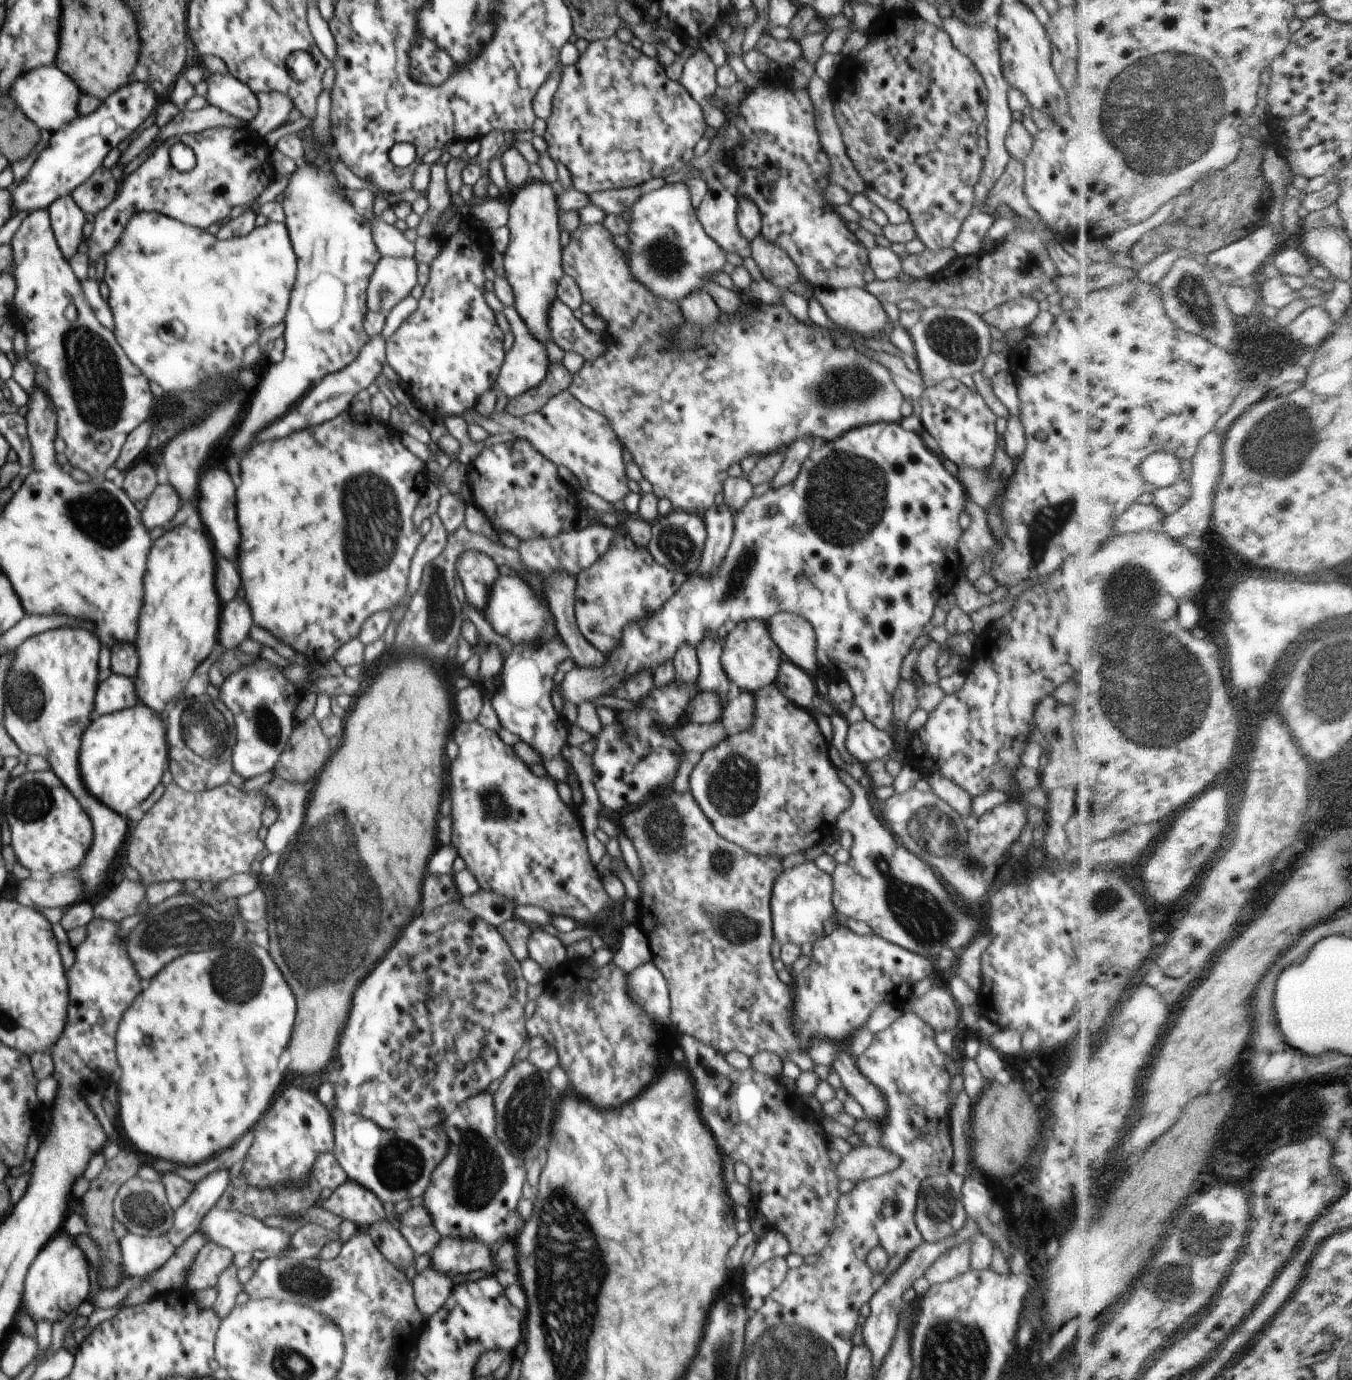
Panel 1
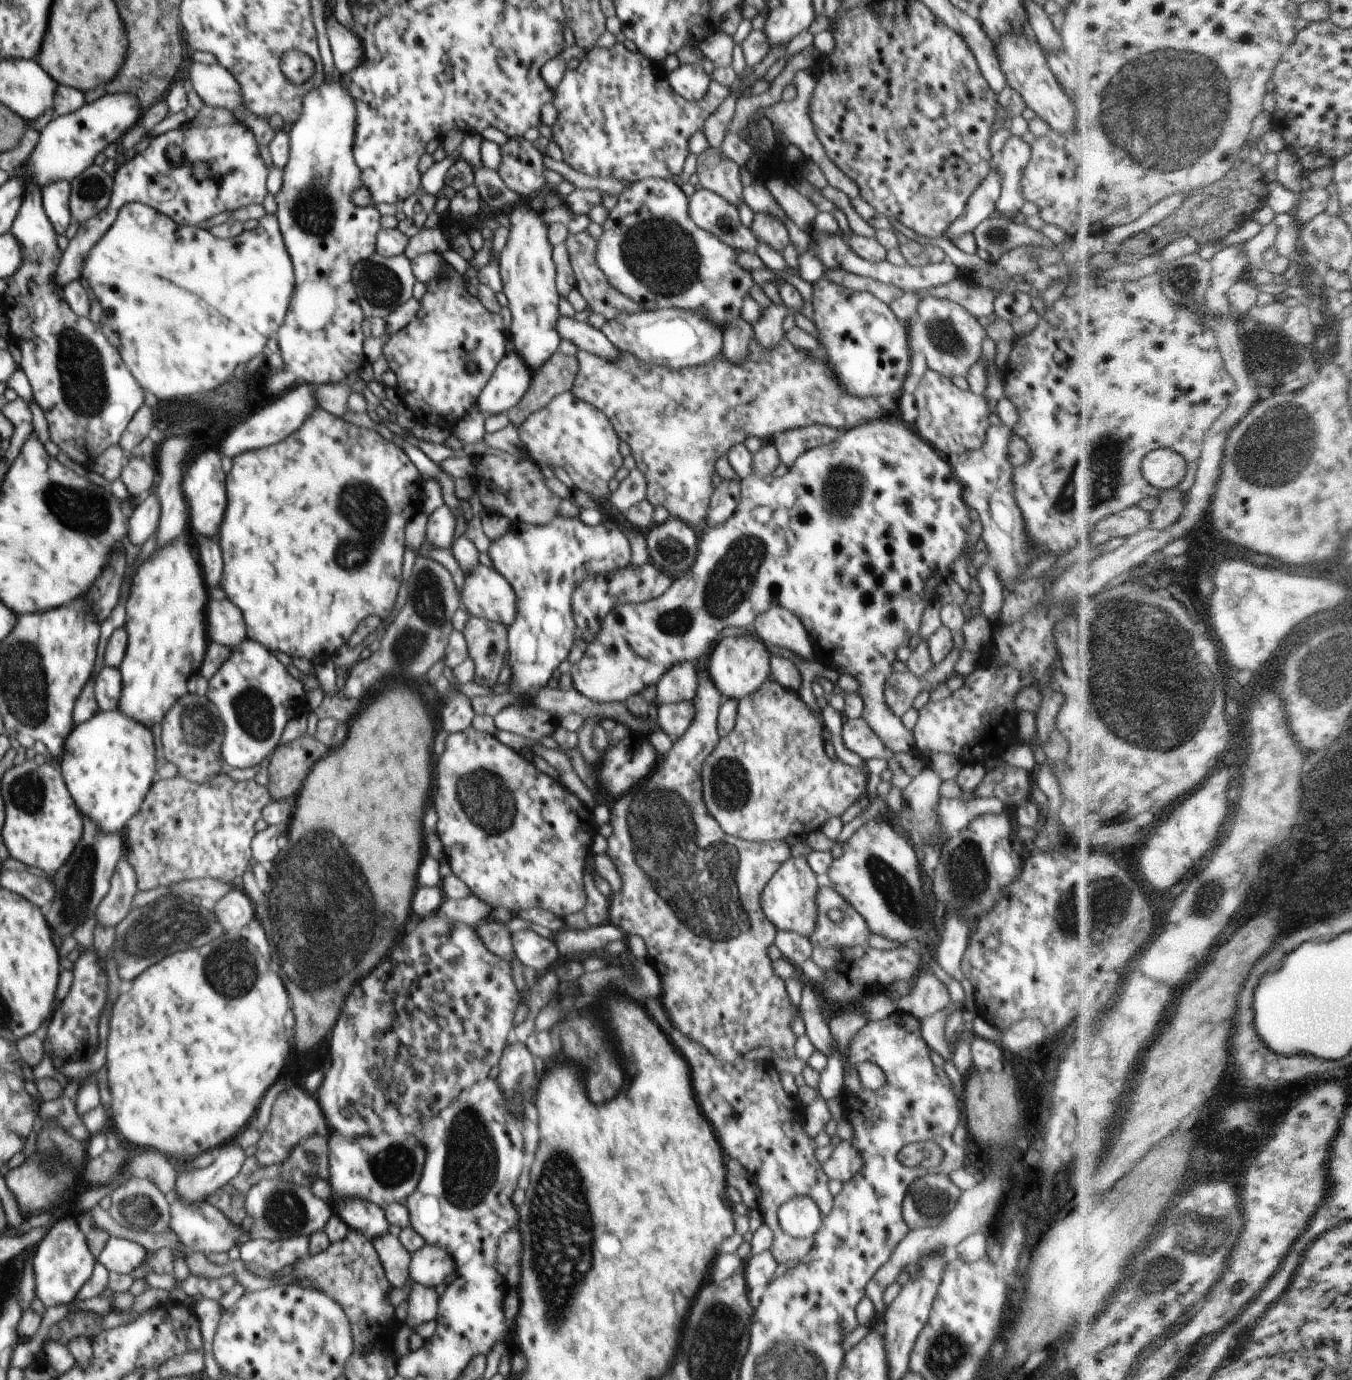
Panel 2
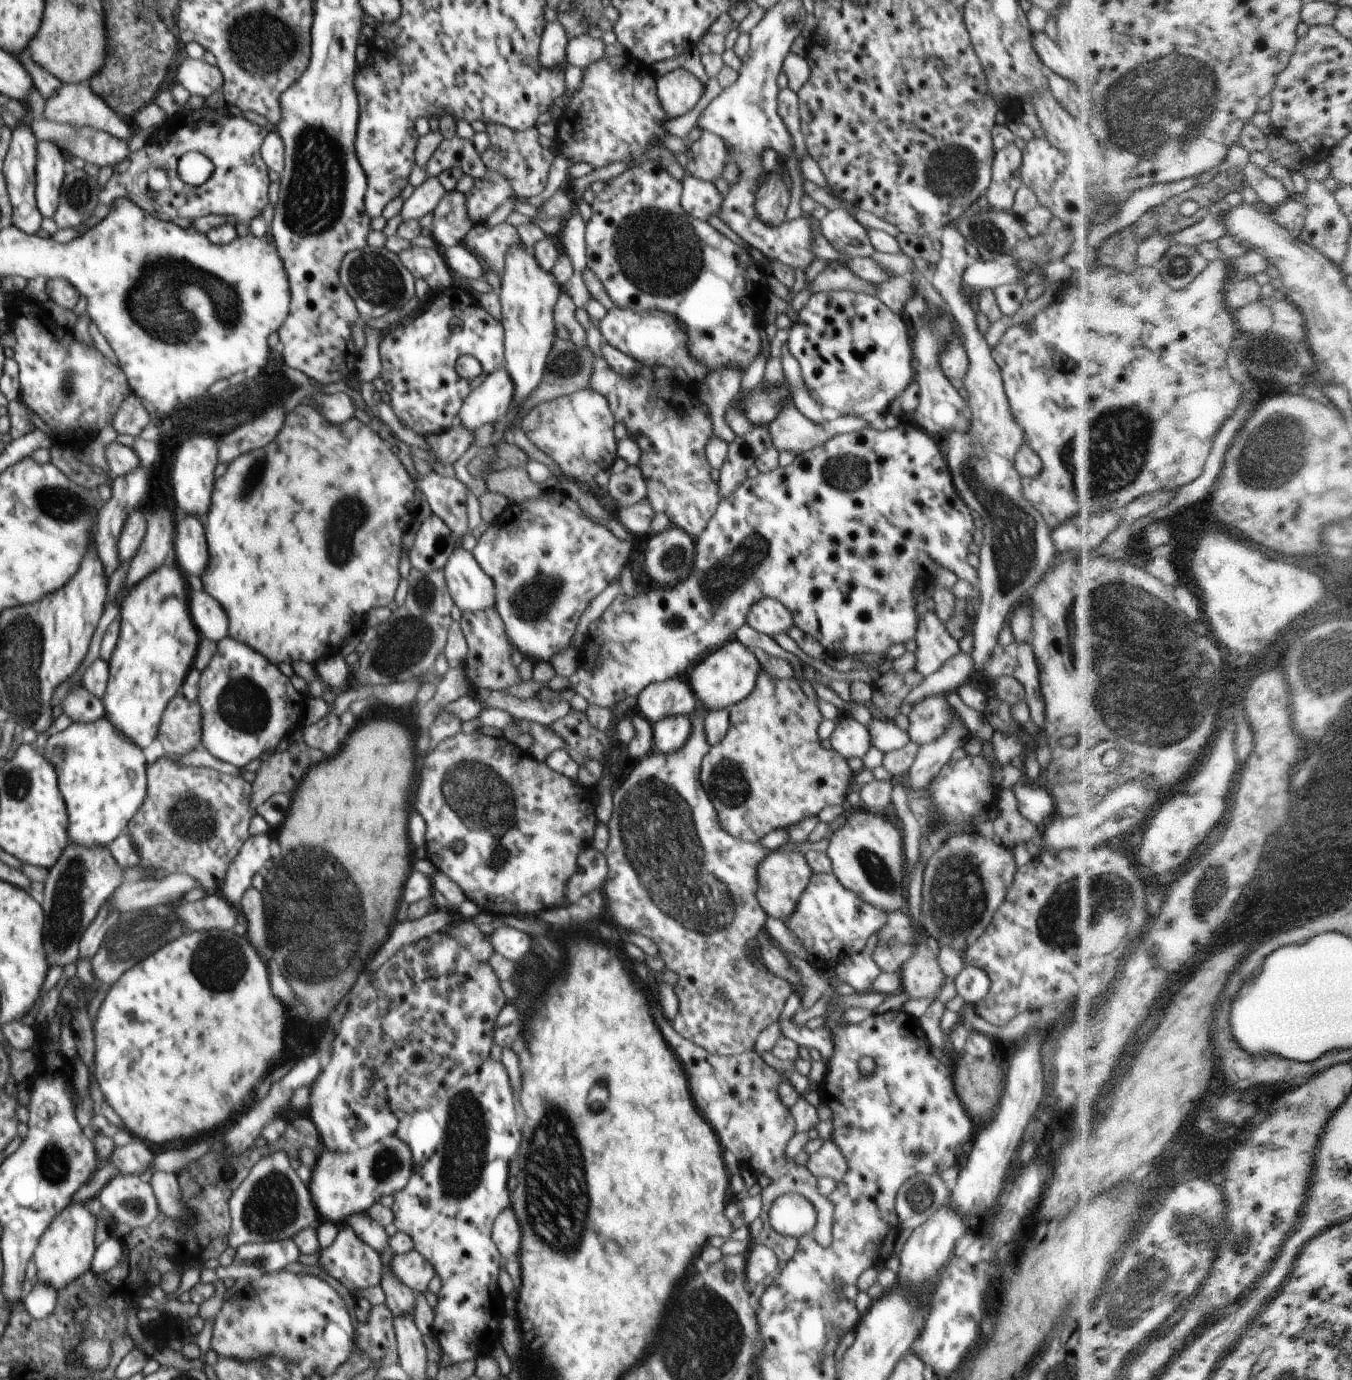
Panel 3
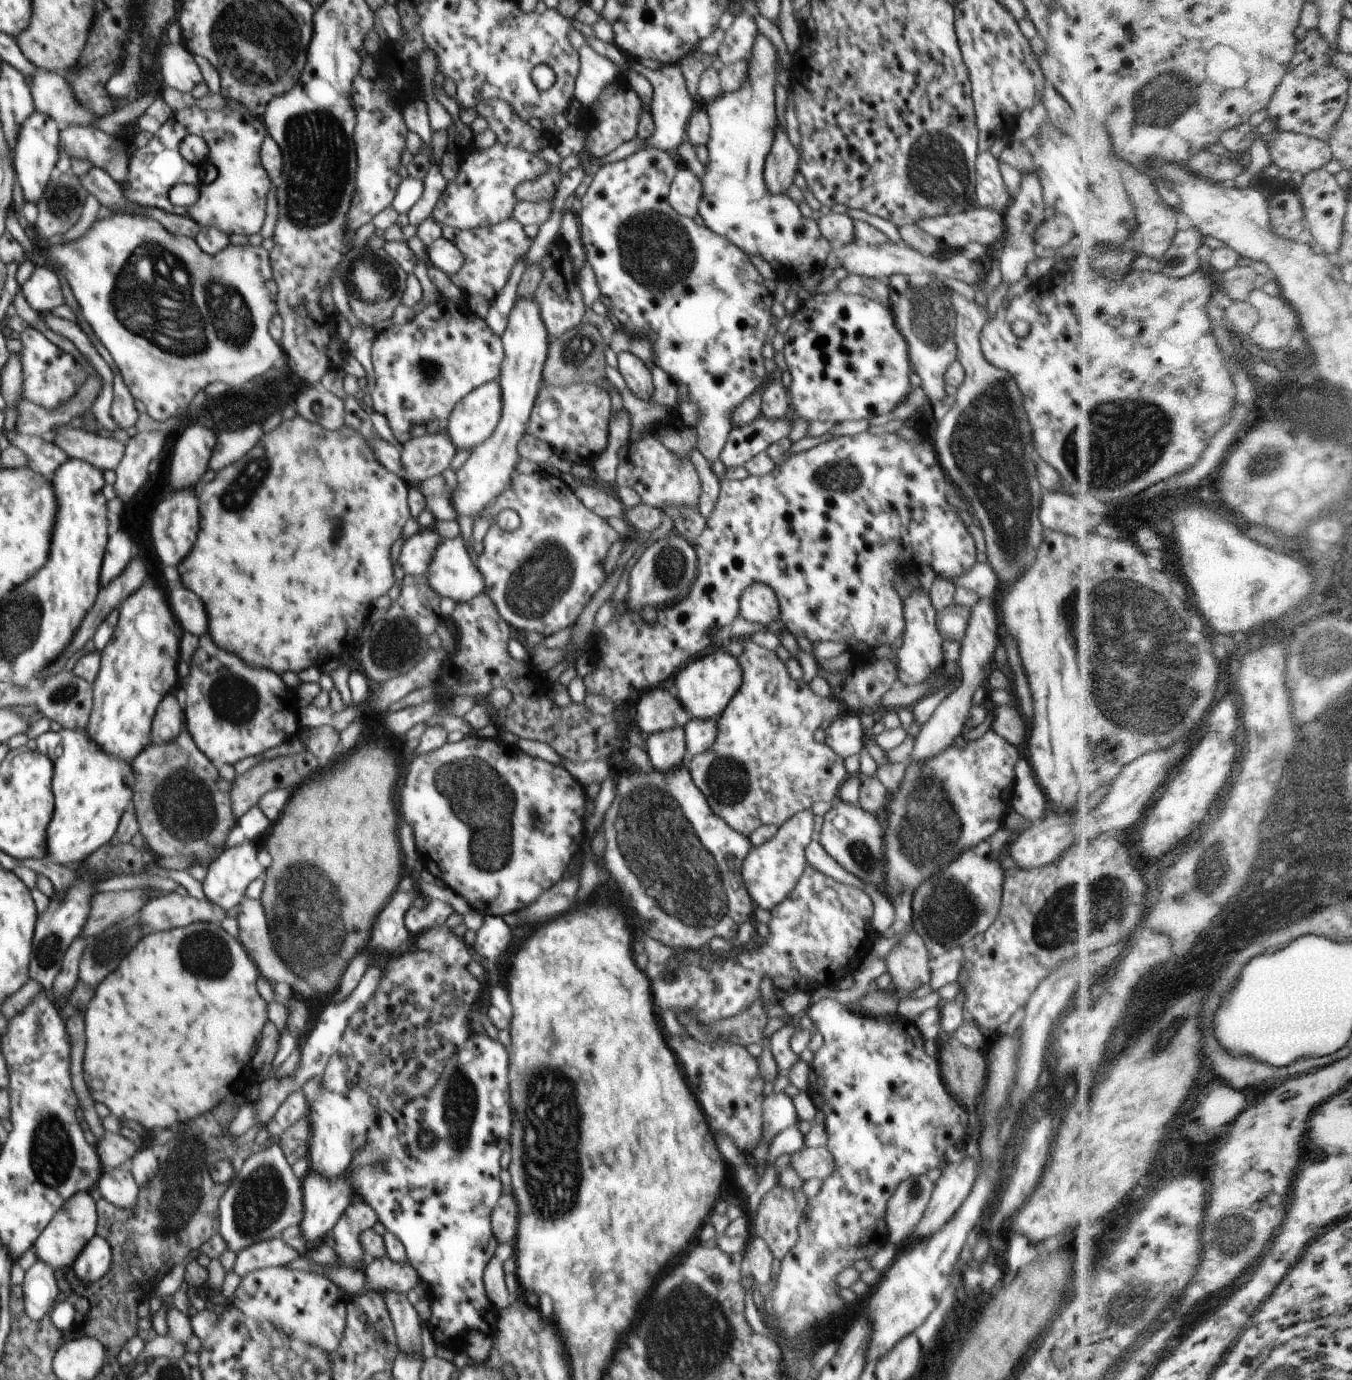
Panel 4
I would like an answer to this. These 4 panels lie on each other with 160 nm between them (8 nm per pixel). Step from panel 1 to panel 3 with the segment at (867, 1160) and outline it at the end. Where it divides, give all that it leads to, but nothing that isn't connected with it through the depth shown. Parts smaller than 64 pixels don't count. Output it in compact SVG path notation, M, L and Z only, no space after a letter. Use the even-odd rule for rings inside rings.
M831 1139L824 1141L821 1148L811 1154L806 1168L816 1177L830 1176L837 1183L848 1170L847 1160L838 1148L838 1145Z

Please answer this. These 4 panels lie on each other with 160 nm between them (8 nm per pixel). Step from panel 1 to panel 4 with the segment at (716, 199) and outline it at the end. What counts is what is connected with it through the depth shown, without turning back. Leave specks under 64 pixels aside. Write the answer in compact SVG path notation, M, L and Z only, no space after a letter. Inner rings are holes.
M680 167L671 184L668 202L678 214L694 218L698 212L698 203L703 195L701 180L690 169Z

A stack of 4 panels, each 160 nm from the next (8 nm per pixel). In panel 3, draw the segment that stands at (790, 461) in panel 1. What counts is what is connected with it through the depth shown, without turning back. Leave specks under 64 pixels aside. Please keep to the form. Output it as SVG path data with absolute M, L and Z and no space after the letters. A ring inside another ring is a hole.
M791 401L781 407L778 416L766 427L771 434L773 446L778 452L788 450L788 452L795 452L799 455L803 452L808 452L815 446L824 444L827 440L834 438L836 435L859 431L866 426L868 426L868 422L865 422L862 417L854 415L840 415L829 421L815 423L810 421L809 418L806 418Z

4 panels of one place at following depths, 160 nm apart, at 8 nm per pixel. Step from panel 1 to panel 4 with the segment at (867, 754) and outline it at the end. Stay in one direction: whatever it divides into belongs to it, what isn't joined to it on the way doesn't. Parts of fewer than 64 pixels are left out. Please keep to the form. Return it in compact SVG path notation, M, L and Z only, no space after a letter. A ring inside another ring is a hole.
M846 712L833 720L826 730L825 744L843 760L858 755L864 746L864 730L858 716Z

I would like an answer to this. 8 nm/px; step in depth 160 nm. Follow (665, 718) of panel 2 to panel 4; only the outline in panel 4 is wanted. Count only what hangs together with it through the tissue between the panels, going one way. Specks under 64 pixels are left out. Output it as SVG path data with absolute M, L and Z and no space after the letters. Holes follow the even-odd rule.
M674 728L648 736L645 750L654 770L670 772L674 768L680 768L687 759L683 728Z

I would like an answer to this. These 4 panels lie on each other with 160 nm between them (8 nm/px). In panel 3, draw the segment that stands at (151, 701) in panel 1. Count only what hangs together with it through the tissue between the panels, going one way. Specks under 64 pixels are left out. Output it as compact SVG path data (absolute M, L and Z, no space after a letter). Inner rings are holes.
M176 562L162 564L156 572L148 574L144 580L140 580L130 594L126 594L120 607L120 640L110 657L109 683L106 694L103 696L103 707L106 718L127 739L132 740L140 748L146 748L157 737L161 716L166 705L181 692L184 678L188 676L188 670L192 668L194 654L198 648L198 632L190 618L188 610L189 588L186 588L186 578L180 574Z

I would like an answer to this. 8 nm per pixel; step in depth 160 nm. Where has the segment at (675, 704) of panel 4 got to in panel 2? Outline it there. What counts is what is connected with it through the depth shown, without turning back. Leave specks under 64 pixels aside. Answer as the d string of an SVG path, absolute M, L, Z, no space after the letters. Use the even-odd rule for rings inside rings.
M680 661L655 684L657 688L656 704L658 706L668 703L692 701L696 696L699 673L690 661Z

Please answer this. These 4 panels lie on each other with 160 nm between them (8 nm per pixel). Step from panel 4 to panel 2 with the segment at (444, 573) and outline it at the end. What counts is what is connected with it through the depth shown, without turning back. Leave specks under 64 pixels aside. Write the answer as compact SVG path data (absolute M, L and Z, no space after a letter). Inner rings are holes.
M474 567L465 575L462 607L469 615L502 623L507 628L517 615L517 598L511 584L495 568Z

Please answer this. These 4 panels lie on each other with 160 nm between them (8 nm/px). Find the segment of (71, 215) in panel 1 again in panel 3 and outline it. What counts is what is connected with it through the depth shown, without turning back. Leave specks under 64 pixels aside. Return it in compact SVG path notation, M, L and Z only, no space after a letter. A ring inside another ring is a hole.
M38 141L35 197L43 218L53 218L59 205L65 158L52 141Z

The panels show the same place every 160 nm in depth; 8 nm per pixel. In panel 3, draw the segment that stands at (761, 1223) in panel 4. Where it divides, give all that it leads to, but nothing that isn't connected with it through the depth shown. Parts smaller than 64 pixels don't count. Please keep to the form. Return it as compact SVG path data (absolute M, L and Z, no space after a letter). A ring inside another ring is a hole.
M654 1006L654 1020L662 1030L666 1042L676 1052L678 1060L684 1064L688 1074L690 1092L696 1100L696 1106L712 1126L722 1148L730 1150L742 1165L770 1178L770 1184L763 1188L762 1212L763 1227L753 1244L764 1245L774 1251L780 1262L788 1262L796 1252L798 1239L781 1235L769 1223L771 1204L786 1193L798 1193L805 1196L816 1210L816 1226L812 1235L816 1243L823 1248L832 1244L832 1223L834 1205L829 1198L820 1195L816 1188L816 1177L806 1168L797 1164L794 1158L784 1155L786 1145L797 1133L791 1109L786 1108L779 1099L778 1089L784 1079L780 1071L772 1068L756 1051L748 1051L738 1056L720 1056L709 1053L701 1046L686 1040L674 1032L670 1022L664 1018L658 1006Z

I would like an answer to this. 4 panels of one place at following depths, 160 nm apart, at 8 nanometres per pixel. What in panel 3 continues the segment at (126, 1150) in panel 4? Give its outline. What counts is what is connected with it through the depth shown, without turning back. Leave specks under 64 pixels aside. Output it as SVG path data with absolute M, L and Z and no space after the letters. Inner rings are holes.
M133 1138L131 1142L121 1148L114 1148L110 1162L116 1166L120 1175L146 1176L152 1168L154 1148L150 1152L146 1142L140 1138Z

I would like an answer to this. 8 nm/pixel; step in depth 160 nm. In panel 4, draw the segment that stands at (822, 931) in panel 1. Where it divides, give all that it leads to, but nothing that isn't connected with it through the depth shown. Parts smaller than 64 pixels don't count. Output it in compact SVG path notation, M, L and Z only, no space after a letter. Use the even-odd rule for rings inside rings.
M811 809L796 812L786 820L770 838L760 846L753 847L742 864L742 880L754 905L763 910L776 908L798 884L800 876L806 870L807 861L804 848L815 838L814 814Z

